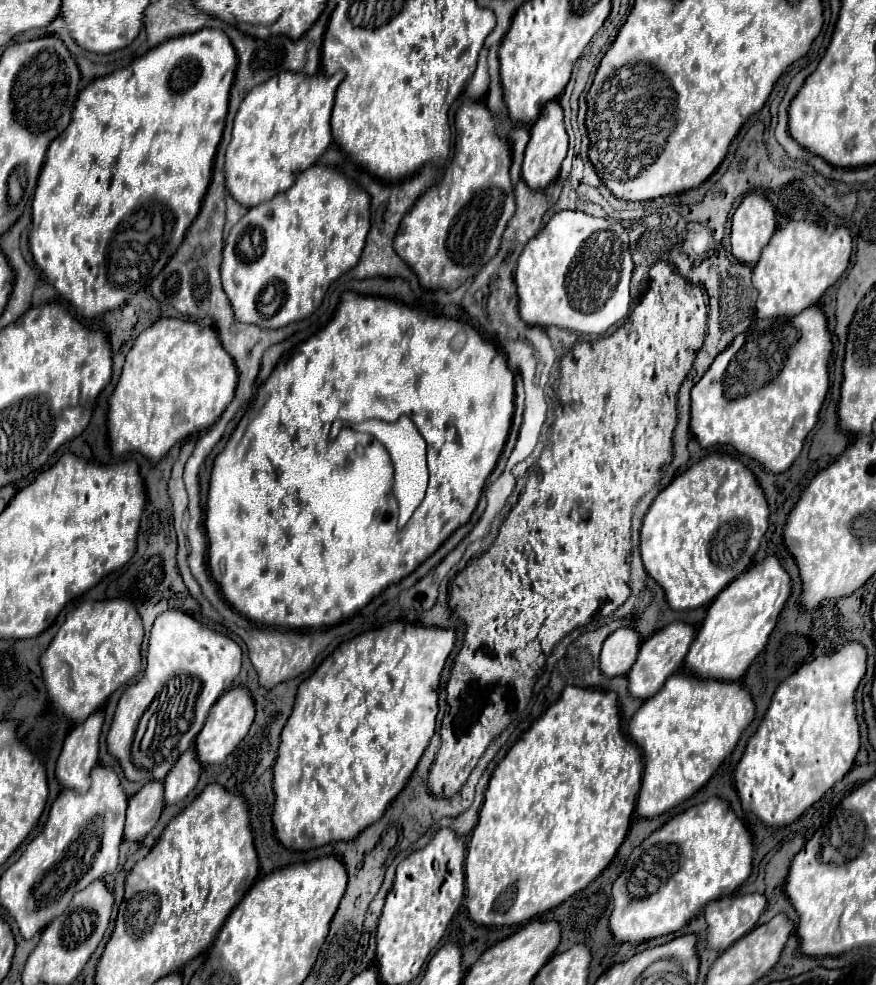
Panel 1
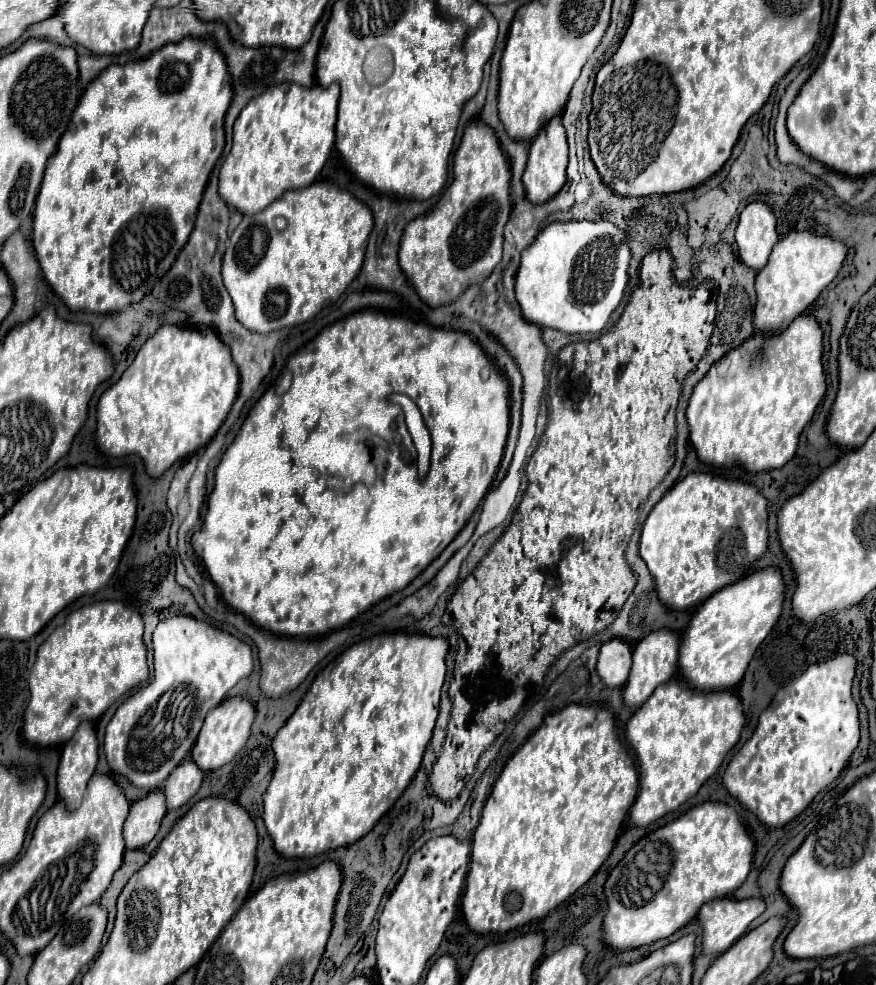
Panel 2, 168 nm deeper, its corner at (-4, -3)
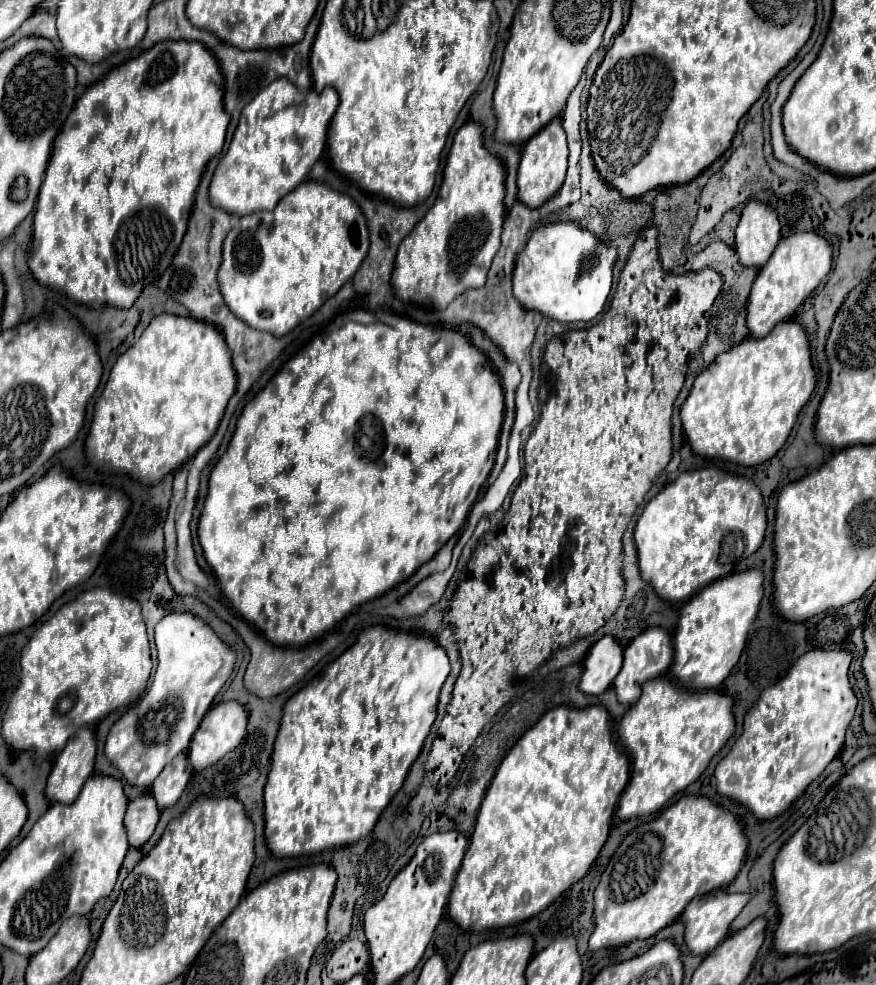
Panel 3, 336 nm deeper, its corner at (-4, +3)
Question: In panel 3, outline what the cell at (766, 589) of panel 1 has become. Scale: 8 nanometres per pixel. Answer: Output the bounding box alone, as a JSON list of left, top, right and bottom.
[670,568,764,690]

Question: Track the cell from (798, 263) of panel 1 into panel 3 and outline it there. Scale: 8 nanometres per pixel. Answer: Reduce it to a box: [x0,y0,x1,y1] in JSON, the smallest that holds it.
[746,232,832,338]

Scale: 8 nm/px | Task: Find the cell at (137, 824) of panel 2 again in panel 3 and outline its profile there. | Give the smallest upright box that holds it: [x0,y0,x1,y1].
[124,794,160,848]

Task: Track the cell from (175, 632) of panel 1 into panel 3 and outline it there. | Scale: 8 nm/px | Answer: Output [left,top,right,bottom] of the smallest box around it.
[106,612,236,788]

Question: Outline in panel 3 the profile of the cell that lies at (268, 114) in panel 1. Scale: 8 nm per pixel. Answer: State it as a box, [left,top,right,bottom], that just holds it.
[208,78,338,216]

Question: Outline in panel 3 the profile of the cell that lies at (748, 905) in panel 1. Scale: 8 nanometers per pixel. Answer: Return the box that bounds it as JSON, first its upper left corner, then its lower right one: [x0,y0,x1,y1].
[680,890,752,956]

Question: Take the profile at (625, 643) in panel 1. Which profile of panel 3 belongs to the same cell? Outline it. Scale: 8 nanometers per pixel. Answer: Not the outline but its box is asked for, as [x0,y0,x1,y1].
[578,636,622,696]

